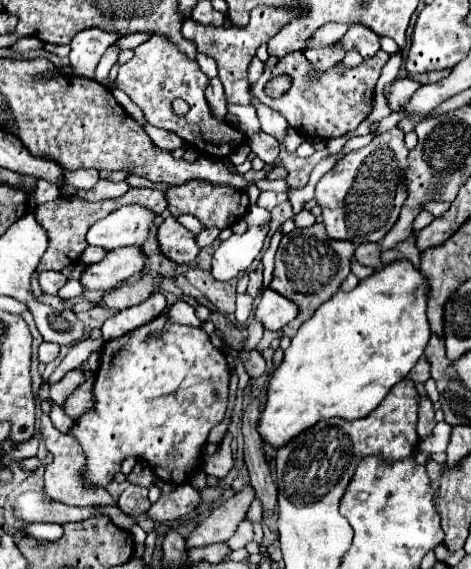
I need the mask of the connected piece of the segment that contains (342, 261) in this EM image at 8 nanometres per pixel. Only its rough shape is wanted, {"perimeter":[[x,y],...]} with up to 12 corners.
{"perimeter":[[324,224],[282,236],[270,288],[300,308],[292,338],[350,274],[356,246]]}

